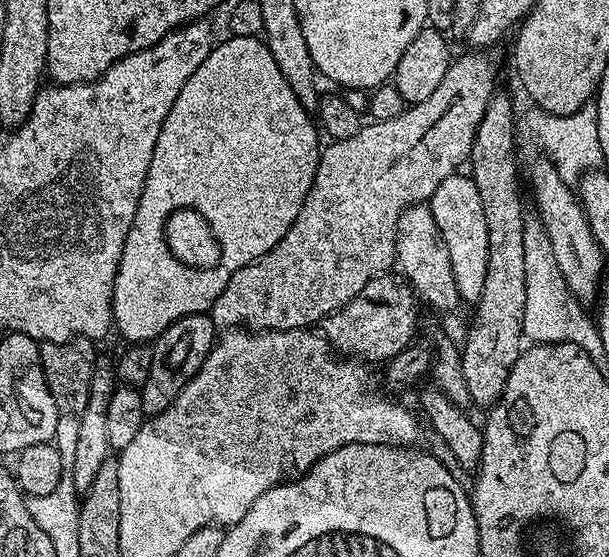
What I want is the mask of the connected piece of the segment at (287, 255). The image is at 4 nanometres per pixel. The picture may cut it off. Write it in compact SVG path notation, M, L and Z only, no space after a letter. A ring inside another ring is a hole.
M471 53L475 54L463 54L460 58L458 55L452 61L445 80L437 84L429 100L408 105L393 120L368 121L368 126L367 123L360 125L357 136L340 142L328 141L320 149L319 167L305 196L305 204L301 204L301 212L297 212L297 220L293 220L293 228L289 228L265 256L245 264L245 268L237 268L237 272L229 276L225 292L217 296L209 311L216 327L246 328L252 332L314 327L334 310L349 304L369 280L388 273L396 265L397 220L408 206L431 199L433 192L437 192L437 184L470 159L481 116L485 116L485 108L489 108L489 100L497 92L495 66L487 55L490 53Z

